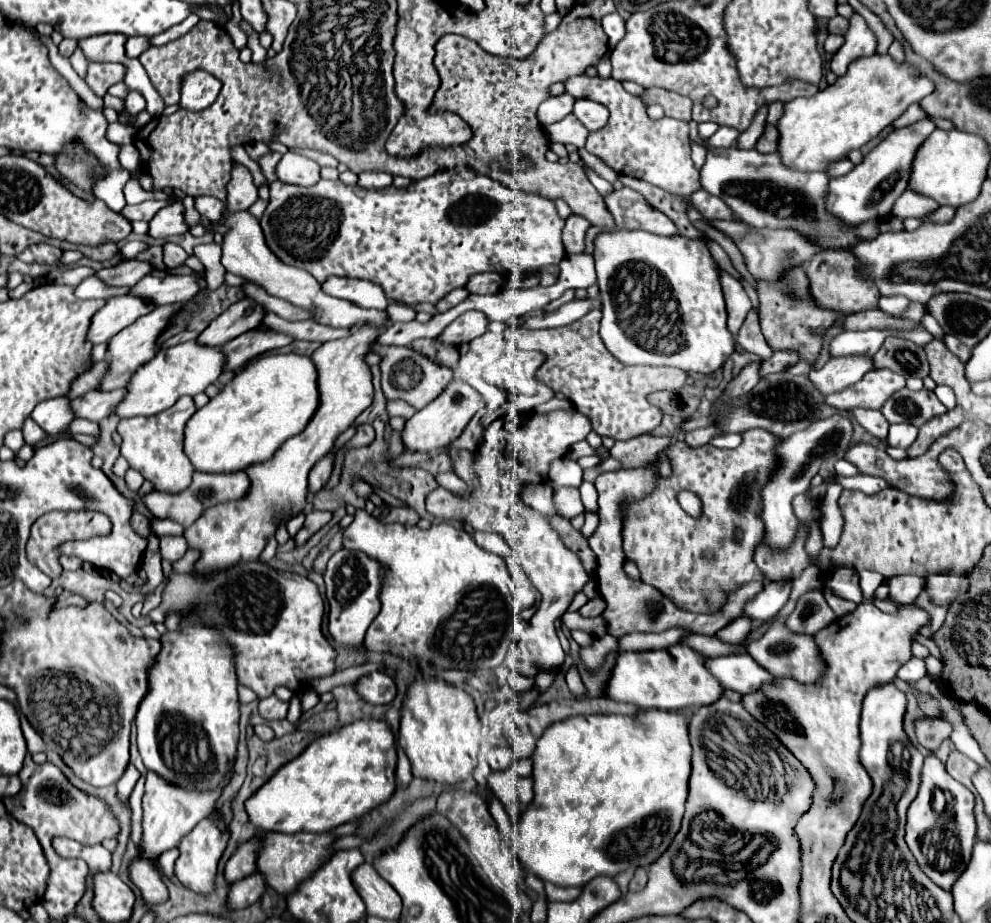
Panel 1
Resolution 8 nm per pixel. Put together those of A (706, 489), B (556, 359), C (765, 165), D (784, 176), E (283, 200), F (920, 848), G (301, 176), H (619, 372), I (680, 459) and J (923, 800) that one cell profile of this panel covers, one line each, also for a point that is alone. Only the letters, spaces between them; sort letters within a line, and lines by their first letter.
A I
B H
C D
E
F J
G

